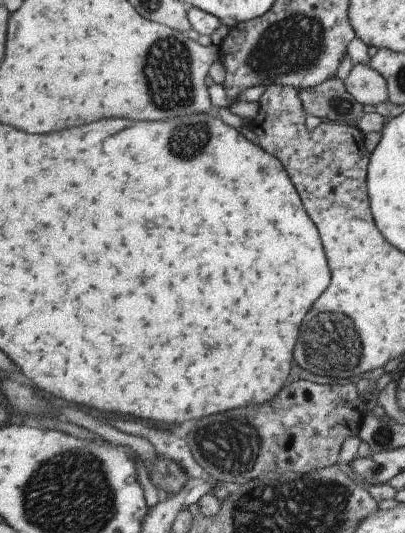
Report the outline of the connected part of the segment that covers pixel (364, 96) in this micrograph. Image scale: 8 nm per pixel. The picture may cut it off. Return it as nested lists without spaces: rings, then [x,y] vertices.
[[[355,64],[343,83],[346,90],[363,105],[377,105],[387,100],[387,84],[383,76],[366,64]]]

